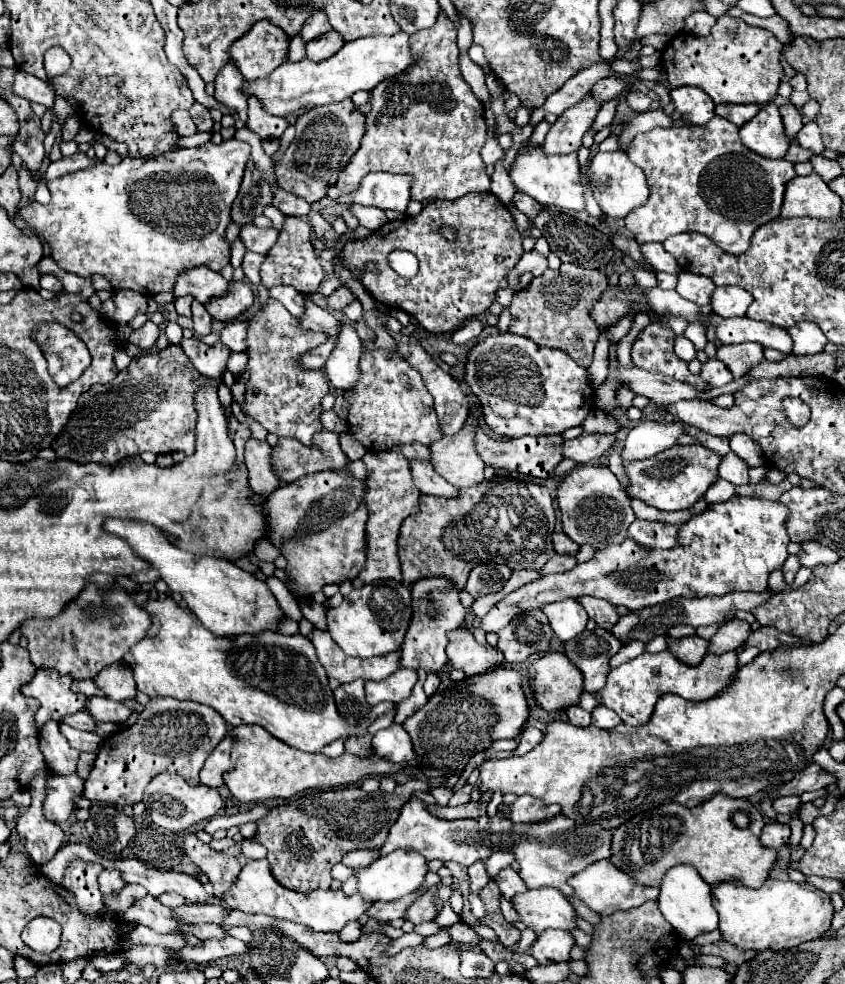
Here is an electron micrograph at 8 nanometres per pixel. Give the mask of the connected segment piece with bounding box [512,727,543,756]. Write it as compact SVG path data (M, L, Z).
M527 727L523 733L521 733L521 739L519 739L519 745L513 750L512 756L525 755L527 751L531 751L539 741L543 739L543 733L535 727Z

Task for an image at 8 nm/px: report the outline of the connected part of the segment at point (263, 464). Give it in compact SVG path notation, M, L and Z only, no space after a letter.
M253 437L247 441L245 465L249 473L249 487L253 489L253 493L269 495L281 485L281 479L273 469L271 447L267 441L257 441Z

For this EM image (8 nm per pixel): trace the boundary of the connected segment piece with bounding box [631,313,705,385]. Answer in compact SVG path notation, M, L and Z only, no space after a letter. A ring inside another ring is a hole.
M655 313L649 315L651 325L647 325L633 343L631 349L633 363L653 373L669 375L677 381L685 381L691 385L705 385L705 381L701 381L701 377L691 375L687 363L673 353L673 341L675 341L673 331L669 327L661 327L659 323L655 323L659 319Z

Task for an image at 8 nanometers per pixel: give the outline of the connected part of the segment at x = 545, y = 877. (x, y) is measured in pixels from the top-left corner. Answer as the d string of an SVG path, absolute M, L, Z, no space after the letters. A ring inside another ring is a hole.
M411 799L403 805L401 815L385 845L379 849L379 857L389 855L395 849L409 849L421 853L427 861L457 861L461 865L473 865L475 861L487 859L493 851L509 851L519 861L519 875L529 889L553 887L565 895L571 895L567 879L587 865L609 857L609 833L597 829L597 825L577 825L577 845L575 845L575 823L561 815L555 817L549 825L513 825L509 819L499 817L479 817L479 819L459 819L445 821L427 813L419 799Z

